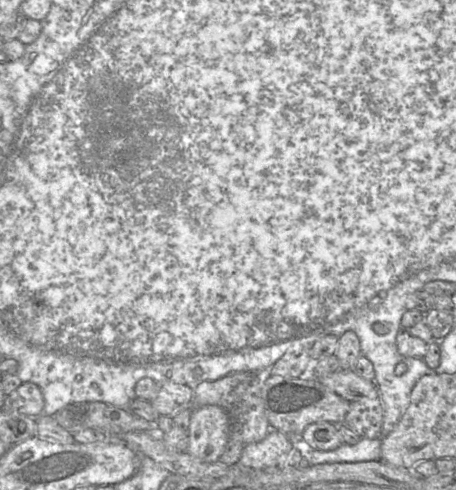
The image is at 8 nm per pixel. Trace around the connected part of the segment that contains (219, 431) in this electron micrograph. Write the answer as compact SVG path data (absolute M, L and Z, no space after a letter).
M217 405L192 409L187 452L203 461L216 462L230 439L230 419Z

